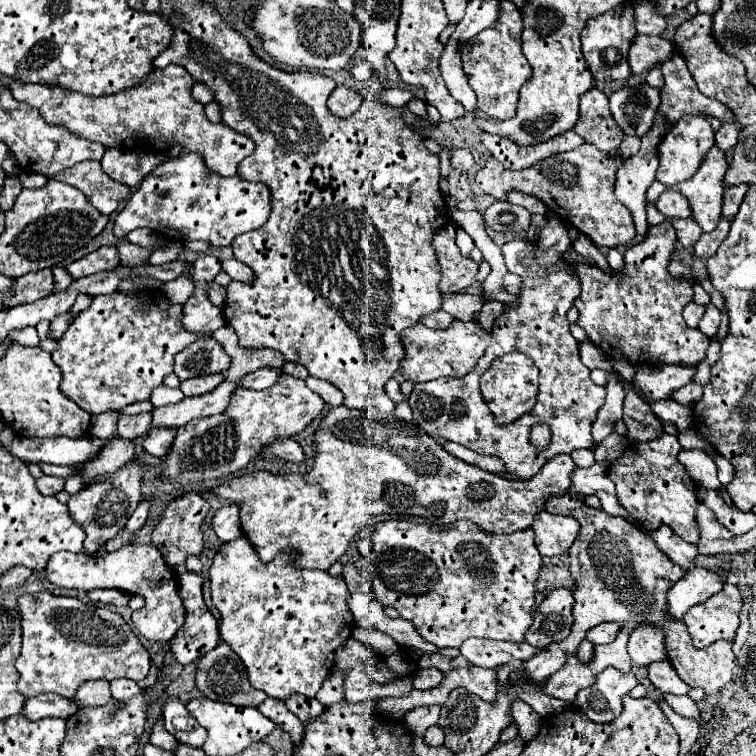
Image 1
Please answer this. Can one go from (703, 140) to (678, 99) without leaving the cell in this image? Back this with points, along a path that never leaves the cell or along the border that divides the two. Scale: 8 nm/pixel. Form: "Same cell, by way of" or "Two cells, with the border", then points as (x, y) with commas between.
Two cells, with the border (667, 132), (671, 131), (679, 123), (680, 117), (686, 116), (688, 114), (690, 114), (691, 116), (706, 118)

